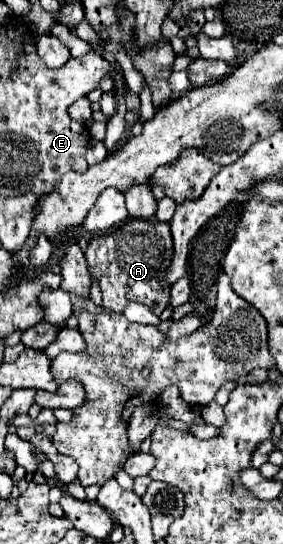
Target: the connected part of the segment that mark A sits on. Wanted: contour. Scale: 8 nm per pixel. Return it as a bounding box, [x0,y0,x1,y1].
[85,220,173,314]

